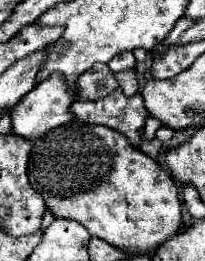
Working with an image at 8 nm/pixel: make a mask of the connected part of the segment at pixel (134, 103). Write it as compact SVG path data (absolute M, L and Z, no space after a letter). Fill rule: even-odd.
M118 88L110 96L96 102L74 102L70 110L80 122L100 124L100 126L118 130L128 138L132 146L136 148L140 146L138 132L144 126L144 120L148 118L148 112L144 108L140 94L126 98L122 90Z

